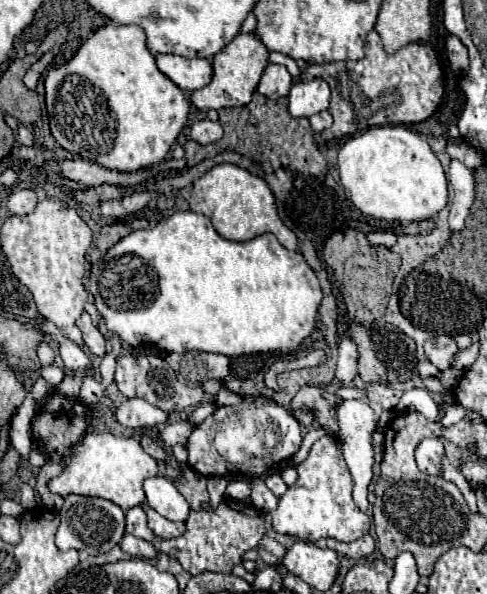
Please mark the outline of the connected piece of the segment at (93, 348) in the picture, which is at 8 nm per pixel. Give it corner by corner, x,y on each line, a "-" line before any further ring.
81,314
81,318
77,320
77,326
83,334
83,340
85,340
85,346
89,348
89,352
95,356
103,356
105,354
105,338
97,330
97,326
91,322
91,316

